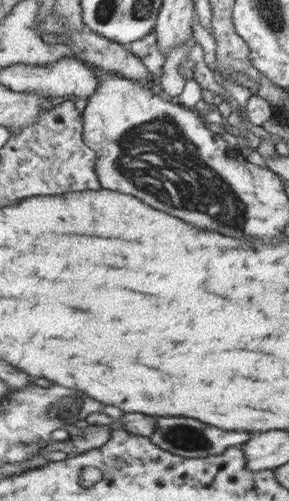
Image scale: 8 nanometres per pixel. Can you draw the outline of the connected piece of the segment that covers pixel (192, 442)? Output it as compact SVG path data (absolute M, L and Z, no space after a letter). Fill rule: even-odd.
M159 417L155 423L155 433L150 436L154 443L158 443L163 450L187 458L203 458L211 455L223 454L233 445L244 445L253 436L249 431L227 431L215 426L207 426L193 418Z

